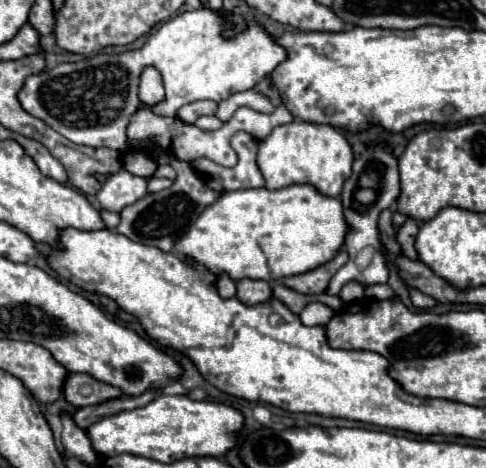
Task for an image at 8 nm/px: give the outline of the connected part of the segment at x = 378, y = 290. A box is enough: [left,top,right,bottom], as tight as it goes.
[366,285,394,301]

